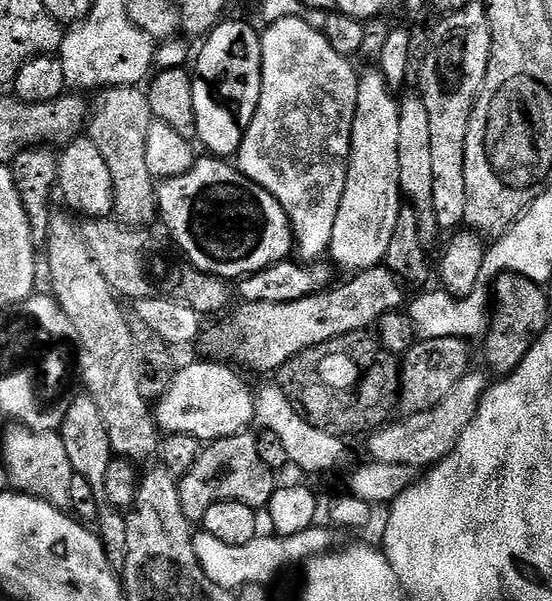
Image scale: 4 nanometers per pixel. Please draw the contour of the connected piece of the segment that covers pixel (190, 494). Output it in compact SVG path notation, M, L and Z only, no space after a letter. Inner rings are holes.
M252 433L231 435L225 439L211 440L201 450L196 466L179 476L180 496L186 517L193 521L203 520L206 509L218 501L242 501L257 509L267 508L271 495L278 488L274 471L262 461Z

